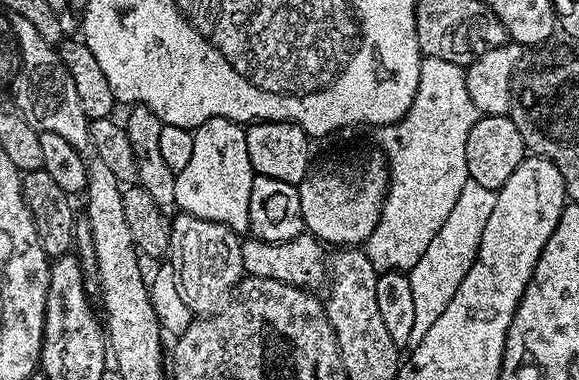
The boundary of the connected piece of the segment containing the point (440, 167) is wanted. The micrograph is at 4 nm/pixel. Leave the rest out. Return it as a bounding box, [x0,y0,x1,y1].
[366,56,478,273]

